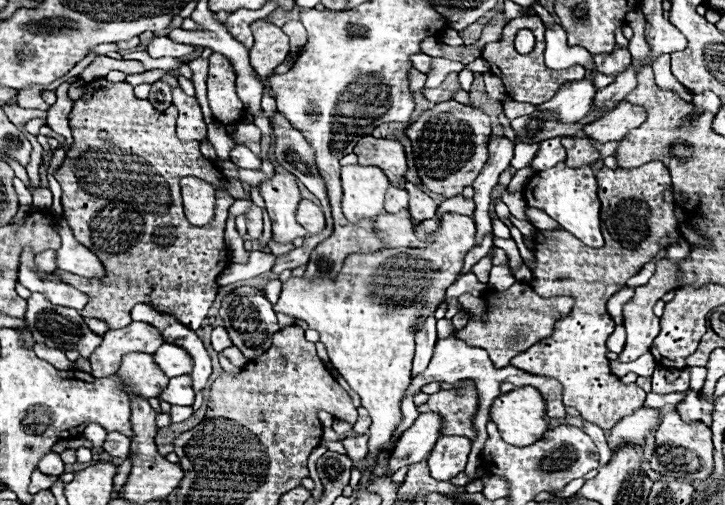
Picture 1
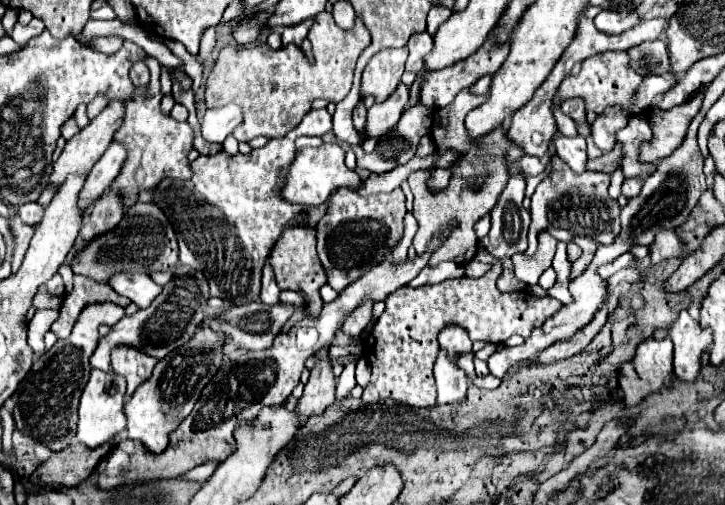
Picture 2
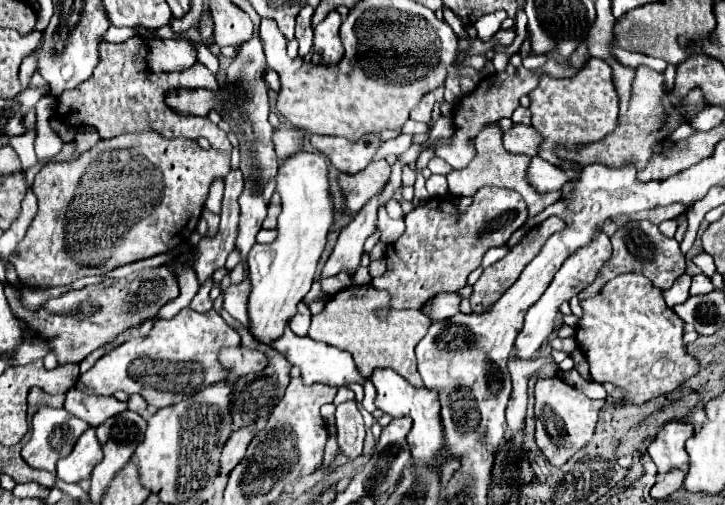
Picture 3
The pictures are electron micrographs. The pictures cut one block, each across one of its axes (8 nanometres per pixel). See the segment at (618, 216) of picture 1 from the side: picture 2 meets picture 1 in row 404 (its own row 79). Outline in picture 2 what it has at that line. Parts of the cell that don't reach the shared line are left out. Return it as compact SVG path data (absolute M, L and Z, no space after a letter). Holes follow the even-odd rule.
M602 52L598 56L584 60L578 76L566 76L566 80L562 82L562 86L558 90L554 104L558 104L560 100L566 100L566 98L580 96L586 100L586 110L602 114L604 108L610 104L630 104L630 100L634 96L634 88L638 88L640 82L642 82L642 76L630 72L626 52Z

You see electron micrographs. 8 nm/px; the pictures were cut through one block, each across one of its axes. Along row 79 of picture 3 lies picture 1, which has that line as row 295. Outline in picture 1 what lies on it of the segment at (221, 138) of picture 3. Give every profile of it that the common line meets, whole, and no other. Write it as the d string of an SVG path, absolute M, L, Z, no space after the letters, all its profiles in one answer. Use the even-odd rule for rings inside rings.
M106 78L92 80L86 86L86 92L80 100L74 102L74 108L68 116L74 142L66 154L64 164L54 172L54 178L62 186L62 210L66 222L70 224L74 238L82 240L86 248L90 248L104 264L106 278L102 280L86 280L74 274L56 269L54 274L66 284L74 284L78 290L90 296L88 304L80 312L84 318L96 318L106 322L110 328L118 330L132 322L130 310L136 304L148 304L158 300L166 300L166 308L158 304L162 312L174 312L182 324L188 328L200 328L202 320L208 316L218 284L216 278L228 266L228 248L224 244L224 226L228 218L228 208L234 204L234 198L222 190L218 190L216 200L216 218L212 224L204 228L192 226L182 214L180 202L180 180L184 176L196 176L206 182L222 186L226 178L216 168L214 162L206 159L200 151L200 142L183 142L176 136L176 118L178 110L170 106L166 112L156 112L150 102L138 100L132 92L132 86L126 82L108 82ZM134 156L144 162L134 162ZM146 176L146 178L142 178ZM162 176L164 180L154 180ZM172 224L172 226L170 226Z

